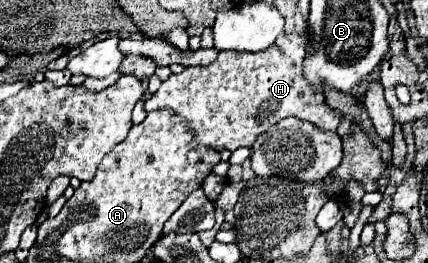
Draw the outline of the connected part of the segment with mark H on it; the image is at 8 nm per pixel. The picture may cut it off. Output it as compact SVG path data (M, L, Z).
M282 33L280 43L270 45L266 51L258 51L258 53L220 51L214 63L206 67L202 65L186 67L182 73L170 75L170 79L164 81L162 87L146 101L146 111L156 111L164 107L174 109L176 115L190 121L194 129L194 145L208 145L218 151L222 149L236 151L238 147L252 147L252 141L256 141L260 133L264 133L270 125L278 123L284 117L306 119L314 125L320 125L320 129L336 131L340 123L340 115L304 79L302 67L304 67L304 57L308 53L310 53L310 41L304 39L300 33Z

